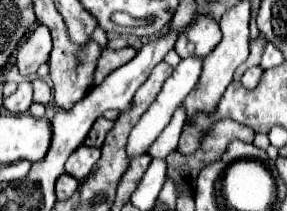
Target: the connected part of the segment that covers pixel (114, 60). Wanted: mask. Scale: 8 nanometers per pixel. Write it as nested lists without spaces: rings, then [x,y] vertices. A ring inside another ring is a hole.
[[[96,26],[94,28],[94,32],[92,32],[92,40],[94,42],[98,42],[100,46],[102,46],[102,54],[100,54],[100,58],[98,58],[98,66],[96,66],[96,72],[94,72],[94,84],[98,85],[104,80],[104,76],[108,76],[108,72],[112,72],[112,70],[116,70],[116,68],[120,68],[122,64],[126,64],[126,62],[130,62],[134,56],[136,56],[136,50],[134,48],[122,48],[122,50],[110,50],[106,44],[108,44],[108,38],[104,38],[104,40],[100,40],[100,26]]]

